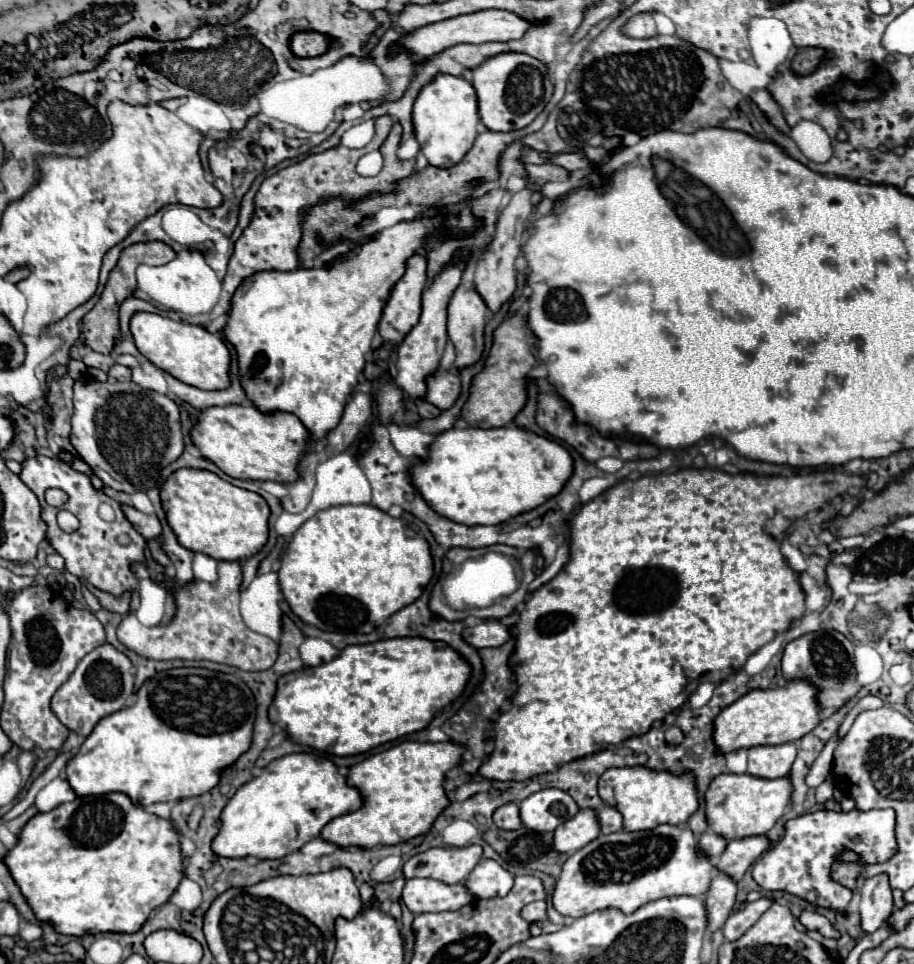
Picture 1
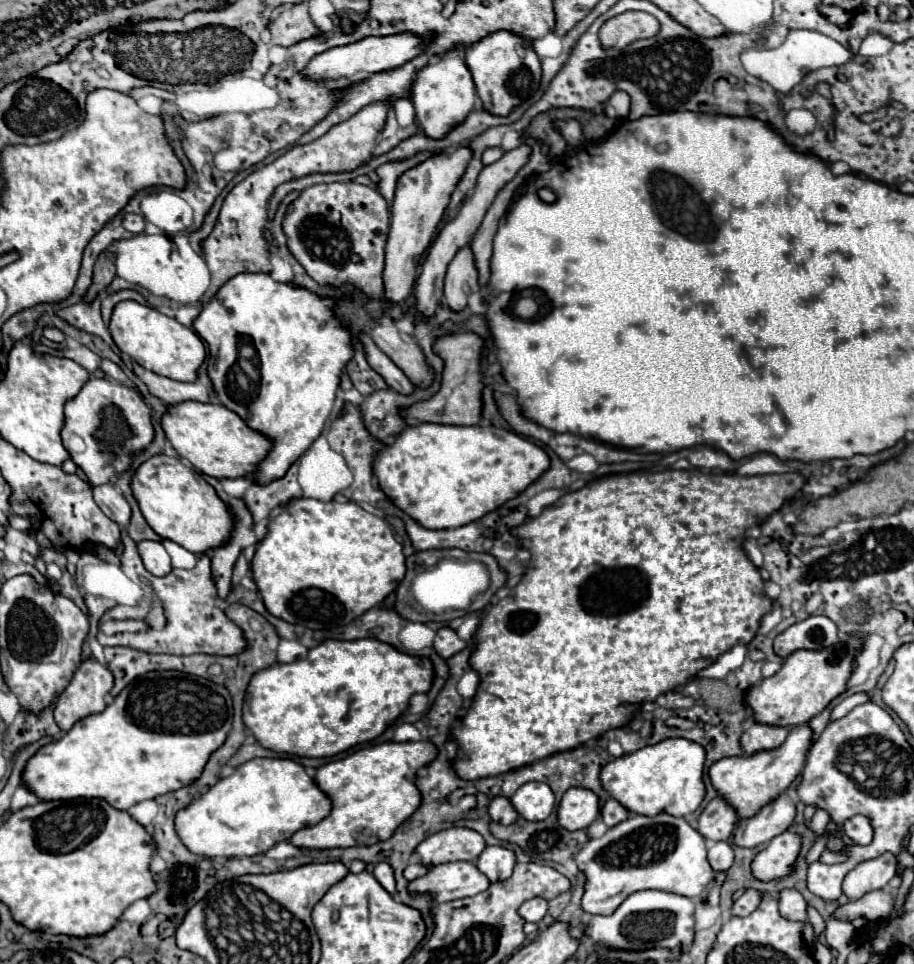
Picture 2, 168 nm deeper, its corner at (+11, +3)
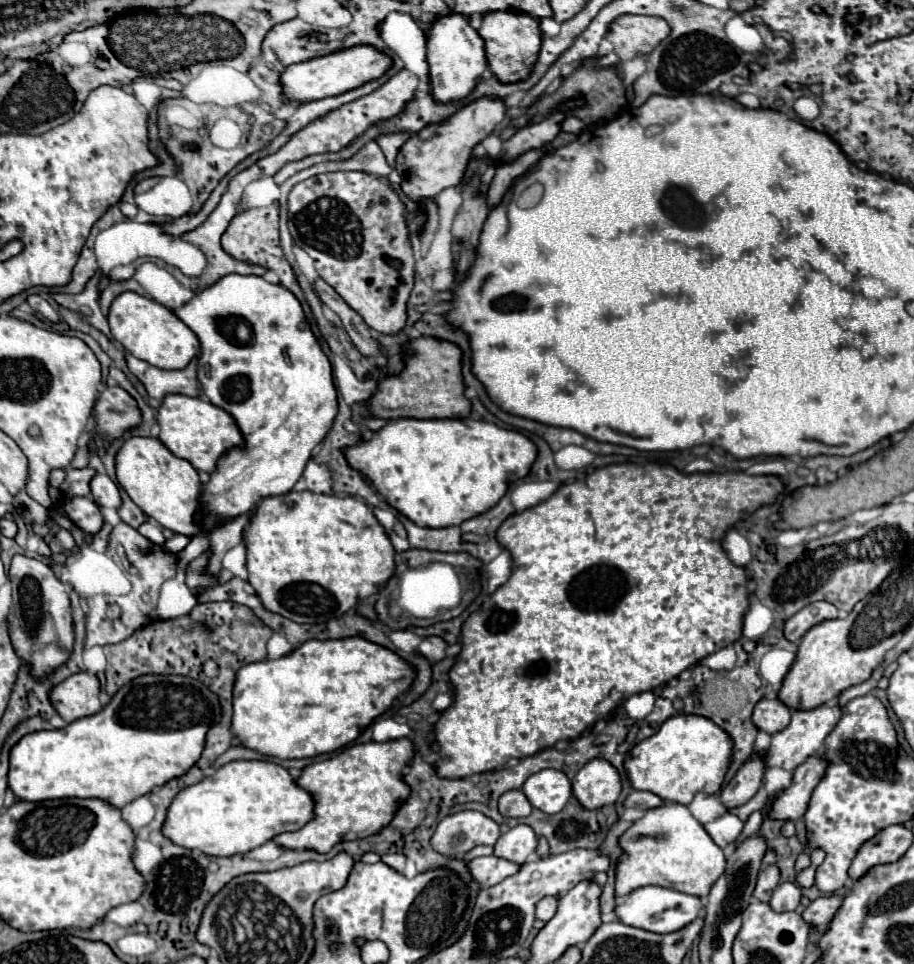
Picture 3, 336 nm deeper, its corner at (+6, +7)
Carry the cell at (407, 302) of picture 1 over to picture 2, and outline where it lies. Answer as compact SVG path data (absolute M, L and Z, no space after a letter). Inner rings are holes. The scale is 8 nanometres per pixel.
M454 148L450 152L428 158L426 162L404 172L398 178L396 198L392 204L392 224L386 242L386 264L382 272L384 298L388 302L400 304L410 296L416 280L418 262L426 252L426 248L430 246L436 226L442 220L442 214L450 202L450 194L456 188L470 158L472 152L468 148Z

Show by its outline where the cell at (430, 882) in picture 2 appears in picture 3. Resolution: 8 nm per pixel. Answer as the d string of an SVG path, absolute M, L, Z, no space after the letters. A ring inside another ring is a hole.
M483 856L483 858L475 858L469 862L469 870L471 870L473 878L481 884L481 888L503 882L505 878L517 874L519 868L521 868L521 864L509 862L509 860L497 858L497 856Z

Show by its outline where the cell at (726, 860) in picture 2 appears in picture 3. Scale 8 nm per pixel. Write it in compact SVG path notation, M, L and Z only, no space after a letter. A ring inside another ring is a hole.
M725 812L725 814L719 816L717 820L707 822L707 824L705 824L705 830L709 832L709 836L711 836L721 848L727 848L729 844L733 844L733 842L741 836L743 822L741 822L735 814Z

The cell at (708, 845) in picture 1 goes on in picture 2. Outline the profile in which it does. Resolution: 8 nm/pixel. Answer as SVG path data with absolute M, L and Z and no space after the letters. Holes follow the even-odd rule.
M714 798L700 814L696 830L706 840L712 842L728 840L734 830L734 822L736 822L736 812L722 798Z

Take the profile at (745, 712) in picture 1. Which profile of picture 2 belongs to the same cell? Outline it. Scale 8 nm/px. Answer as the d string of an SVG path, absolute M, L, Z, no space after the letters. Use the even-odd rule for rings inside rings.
M850 636L846 644L838 642L832 648L820 652L796 650L790 654L782 668L772 676L752 686L744 694L744 702L752 708L754 720L768 726L794 726L806 724L816 714L820 714L838 694L842 694L846 680L852 672L852 662L860 654L860 636Z

